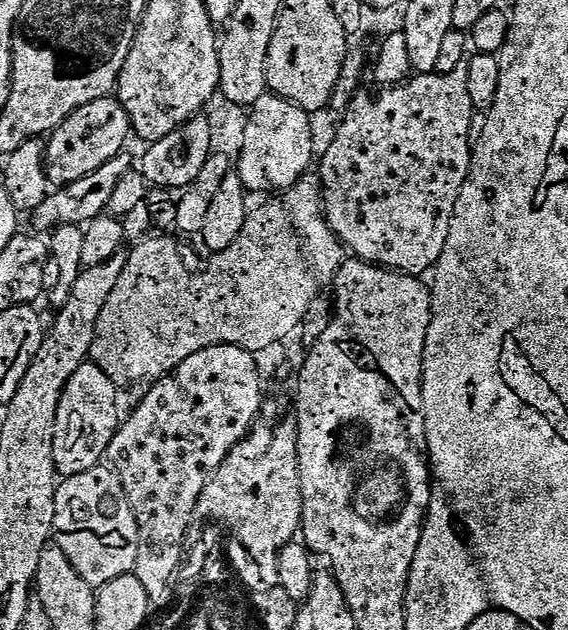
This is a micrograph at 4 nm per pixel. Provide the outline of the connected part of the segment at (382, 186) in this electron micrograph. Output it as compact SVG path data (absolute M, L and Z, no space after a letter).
M461 71L461 75L417 73L397 86L386 86L381 93L382 95L377 96L363 95L364 93L354 94L338 125L331 147L319 159L319 165L321 165L319 178L323 192L325 220L328 221L329 228L337 234L337 240L341 243L342 248L349 250L350 247L353 250L350 252L356 258L363 259L366 263L376 263L394 271L404 271L406 275L421 277L424 276L424 271L429 273L436 268L439 257L443 253L443 245L447 245L447 233L451 229L455 205L459 201L459 193L469 176L469 167L473 164L469 130L473 127L475 109L471 105L470 95L467 94L467 71Z

